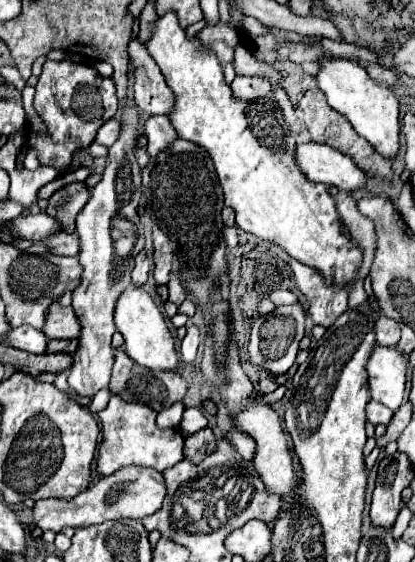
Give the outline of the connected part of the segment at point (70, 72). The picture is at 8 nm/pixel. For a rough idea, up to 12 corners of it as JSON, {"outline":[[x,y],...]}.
{"outline":[[47,59],[27,133],[41,165],[71,165],[119,109],[113,79]]}

